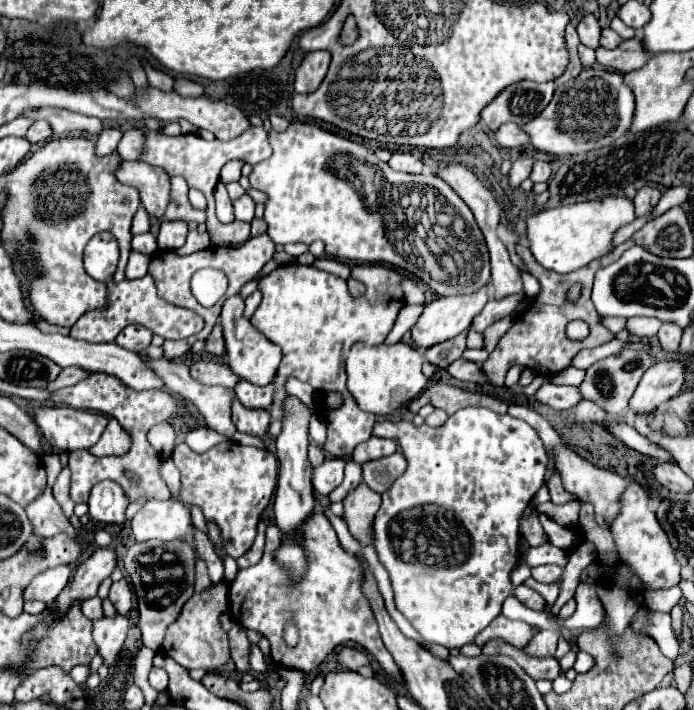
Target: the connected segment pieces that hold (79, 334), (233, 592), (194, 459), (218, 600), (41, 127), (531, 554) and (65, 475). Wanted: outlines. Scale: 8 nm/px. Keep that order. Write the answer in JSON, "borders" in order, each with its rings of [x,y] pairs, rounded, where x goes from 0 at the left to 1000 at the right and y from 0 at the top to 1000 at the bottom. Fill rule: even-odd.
{"borders":[[[[210,386],[206,392],[193,393],[193,396],[180,392],[176,399],[161,399],[156,407],[159,407],[156,432],[147,435],[147,438],[124,441],[107,458],[110,477],[124,477],[124,480],[135,480],[135,483],[164,480],[167,472],[187,455],[207,458],[222,472],[231,472],[233,477],[271,477],[274,472],[291,466],[291,461],[294,461],[294,452],[280,438],[256,432],[256,430],[248,430],[248,427],[231,421],[228,413],[225,413],[222,393],[215,386]]],[[[467,723],[450,724],[432,742],[427,762],[432,762],[438,773],[442,801],[435,818],[421,824],[415,807],[395,793],[395,776],[405,768],[406,754],[403,748],[383,748],[380,785],[375,793],[357,801],[346,801],[340,815],[331,821],[331,858],[349,866],[340,872],[354,886],[369,886],[375,894],[389,900],[392,928],[398,937],[424,939],[444,948],[455,942],[473,925],[473,920],[481,917],[481,911],[510,903],[548,934],[548,942],[565,959],[582,962],[576,939],[571,939],[562,917],[550,906],[533,846],[524,844],[524,796],[490,768],[484,748]],[[412,875],[427,875],[431,889],[432,906],[424,914],[412,911],[406,903]]],[[[323,621],[308,627],[297,638],[281,638],[268,624],[259,624],[252,627],[246,645],[259,663],[262,677],[256,703],[268,711],[288,714],[297,734],[308,734],[314,739],[326,779],[337,787],[349,785],[363,770],[372,734],[378,731],[378,723],[389,708],[389,697],[398,692],[398,644],[383,632]],[[294,661],[297,666],[305,666],[294,669]]],[[[311,821],[308,830],[280,835],[262,855],[259,869],[242,883],[236,900],[236,917],[265,942],[291,942],[297,946],[317,942],[331,928],[331,911],[326,889],[317,883],[317,866],[329,861],[329,824]]],[[[52,170],[52,173],[40,182],[37,193],[40,193],[40,199],[43,199],[46,204],[66,201],[66,199],[75,196],[75,179],[69,179],[69,173],[63,173],[63,170]]],[[[787,765],[787,768],[778,768],[778,770],[764,770],[755,782],[755,790],[764,799],[781,796],[781,793],[801,793],[801,796],[813,799],[818,793],[818,779],[804,773],[804,770],[795,770],[793,765]]],[[[89,658],[86,669],[81,672],[78,700],[86,708],[86,714],[92,717],[92,725],[101,728],[104,725],[104,717],[107,717],[107,706],[101,703],[101,663],[98,663],[98,658]]]]}

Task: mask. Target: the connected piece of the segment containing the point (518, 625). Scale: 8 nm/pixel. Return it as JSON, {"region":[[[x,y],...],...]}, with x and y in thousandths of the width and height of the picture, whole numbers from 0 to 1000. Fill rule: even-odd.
{"region":[[[720,865],[692,894],[692,906],[720,900],[726,906],[735,906],[744,914],[758,911],[767,897],[772,894],[772,886],[767,880],[751,875],[741,875]]]}

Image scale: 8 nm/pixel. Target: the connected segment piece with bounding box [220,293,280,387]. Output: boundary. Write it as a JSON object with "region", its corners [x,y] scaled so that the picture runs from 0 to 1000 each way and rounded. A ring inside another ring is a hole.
{"region":[[[346,413],[329,418],[320,432],[320,463],[323,463],[323,477],[326,477],[326,506],[331,520],[352,537],[360,537],[366,542],[386,542],[398,531],[398,520],[403,514],[403,489],[398,489],[392,480],[380,477],[375,466],[363,461],[357,449],[349,446],[352,438],[352,421]]]}

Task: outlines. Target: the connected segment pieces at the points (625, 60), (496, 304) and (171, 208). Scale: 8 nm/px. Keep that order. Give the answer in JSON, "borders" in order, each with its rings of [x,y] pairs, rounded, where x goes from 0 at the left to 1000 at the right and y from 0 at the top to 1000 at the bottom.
{"borders":[[[[919,52],[908,58],[896,58],[888,69],[870,69],[870,66],[859,69],[859,89],[867,92],[870,97],[890,100],[890,103],[916,100],[931,86],[934,86],[934,77]]],[[[732,415],[726,421],[706,421],[700,427],[700,432],[695,435],[695,441],[680,452],[680,463],[689,469],[697,469],[700,461],[706,461],[712,452],[738,444],[746,438],[746,430],[758,421],[758,415]]],[[[248,249],[248,263],[245,263],[245,286],[236,297],[233,311],[282,311],[282,314],[294,314],[294,300],[282,297],[274,286],[271,286],[271,261],[265,258],[265,252],[259,249]]]]}

